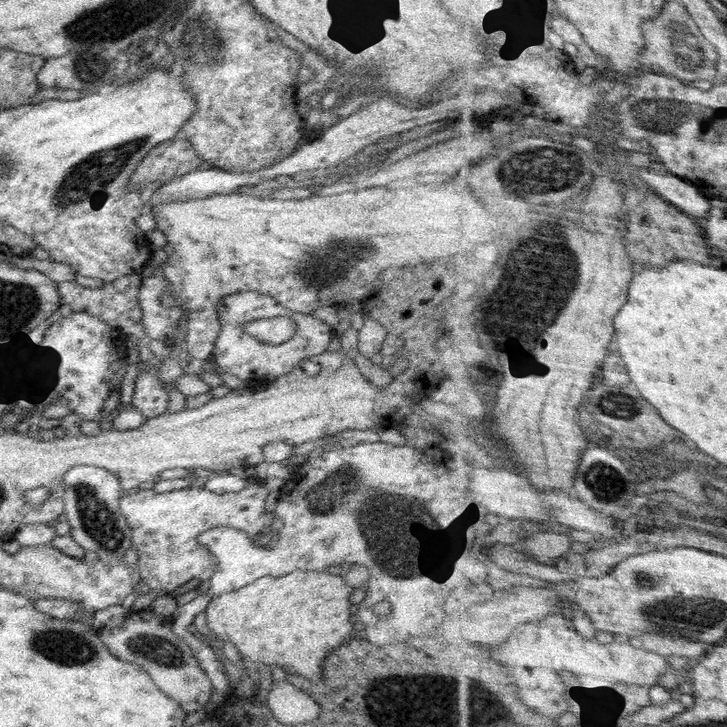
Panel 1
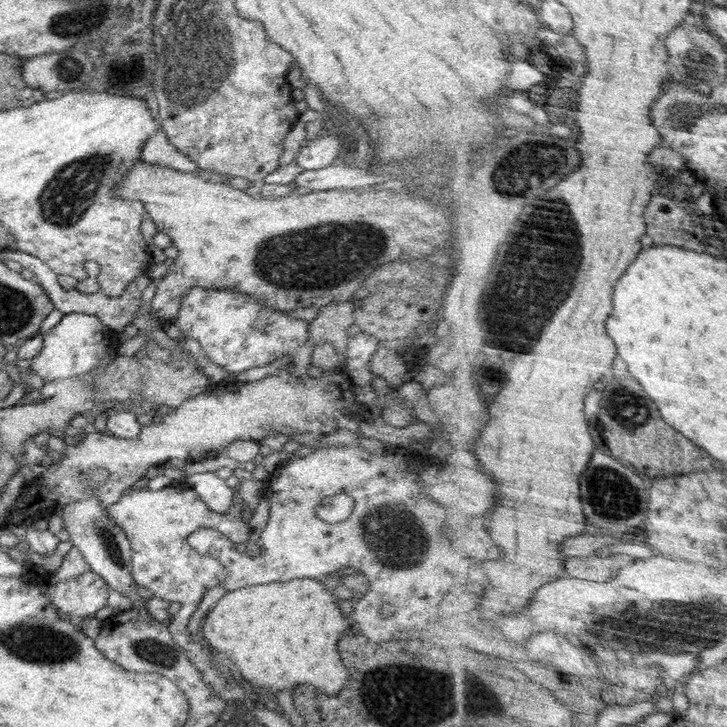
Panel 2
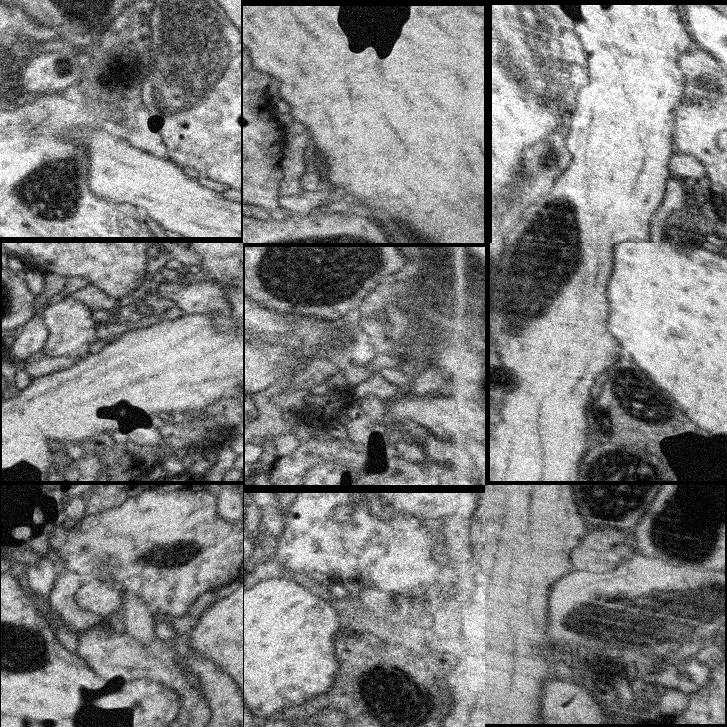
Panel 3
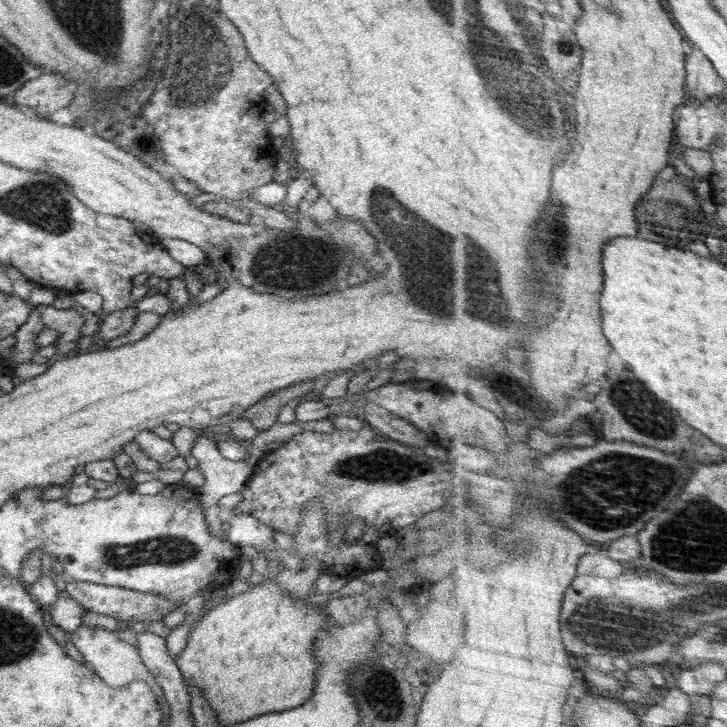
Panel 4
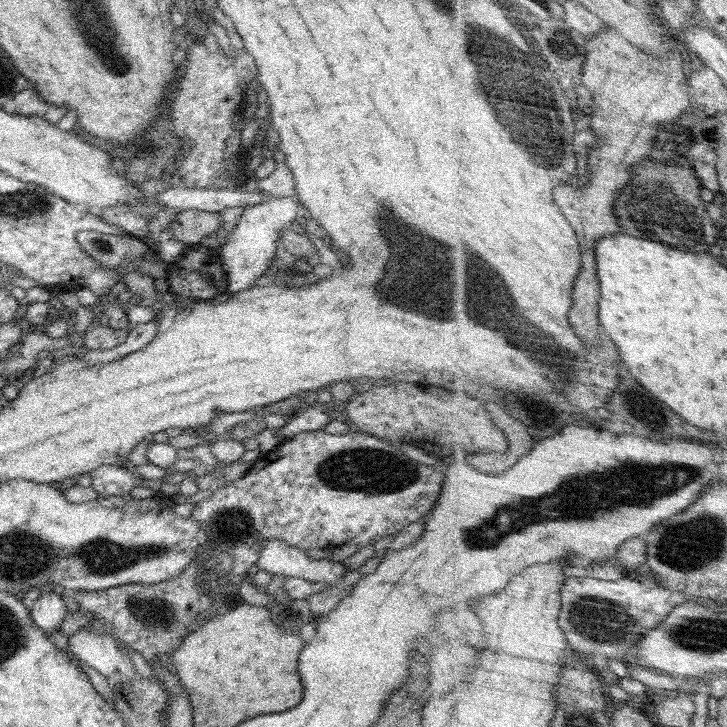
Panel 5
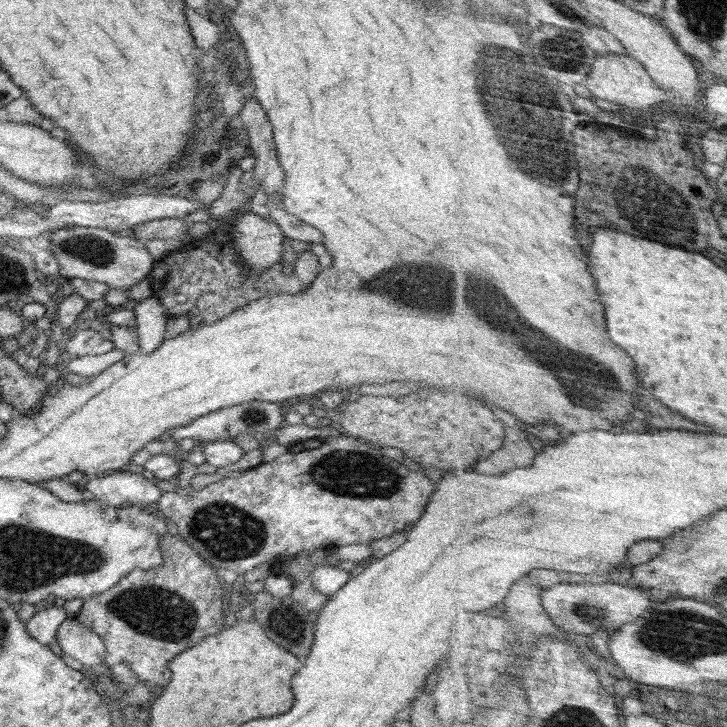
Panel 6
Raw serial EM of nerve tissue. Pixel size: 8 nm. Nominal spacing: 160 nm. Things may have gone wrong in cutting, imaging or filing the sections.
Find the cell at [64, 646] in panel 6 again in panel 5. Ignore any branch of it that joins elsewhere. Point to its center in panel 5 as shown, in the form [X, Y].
[142, 701]

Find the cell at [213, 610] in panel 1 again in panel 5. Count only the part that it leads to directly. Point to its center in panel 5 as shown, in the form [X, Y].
[240, 665]

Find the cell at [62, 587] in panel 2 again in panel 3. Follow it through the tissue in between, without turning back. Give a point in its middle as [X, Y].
[96, 596]

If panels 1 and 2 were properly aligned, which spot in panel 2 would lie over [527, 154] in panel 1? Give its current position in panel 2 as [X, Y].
[526, 151]

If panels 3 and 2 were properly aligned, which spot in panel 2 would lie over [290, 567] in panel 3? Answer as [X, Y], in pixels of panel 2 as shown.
[285, 567]

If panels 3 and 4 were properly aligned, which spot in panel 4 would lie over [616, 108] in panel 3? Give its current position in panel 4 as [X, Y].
[609, 103]

